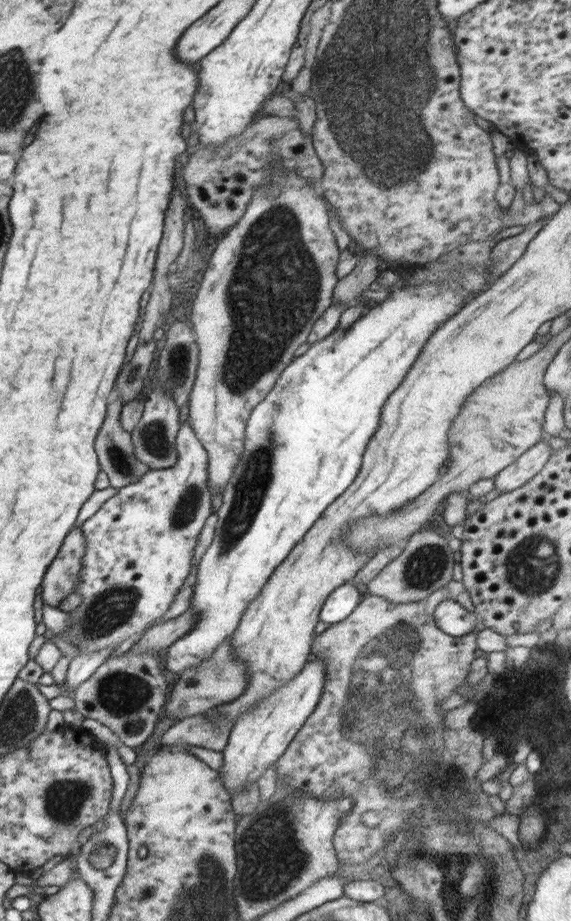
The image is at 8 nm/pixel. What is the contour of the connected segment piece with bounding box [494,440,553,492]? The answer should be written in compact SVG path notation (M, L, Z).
M547 441L538 442L496 475L494 489L502 492L519 489L544 468L552 452Z

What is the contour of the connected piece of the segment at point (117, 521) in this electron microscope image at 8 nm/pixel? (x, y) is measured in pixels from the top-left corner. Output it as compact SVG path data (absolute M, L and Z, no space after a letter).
M189 420L180 425L175 442L177 461L173 467L161 468L158 472L148 472L144 474L138 482L133 482L132 484L128 484L128 486L119 488L118 492L100 506L100 510L98 510L98 512L96 512L90 519L86 520L81 526L83 537L86 539L86 552L81 560L82 568L79 572L79 580L81 581L75 586L75 593L81 595L82 602L77 608L69 613L67 626L64 630L66 633L63 637L68 644L80 647L80 655L98 653L98 651L102 651L102 649L108 649L108 646L115 646L115 644L120 645L122 642L130 640L132 636L142 634L142 630L145 630L145 628L150 626L152 622L159 622L161 618L165 617L165 613L168 612L169 608L173 605L175 596L177 596L178 591L183 587L185 578L188 578L188 575L190 574L194 548L199 534L203 529L204 523L206 523L206 519L208 519L213 512L211 503L212 494L209 491L207 483L209 456L206 456L206 450L202 447L201 442L196 439L196 434L189 425Z

